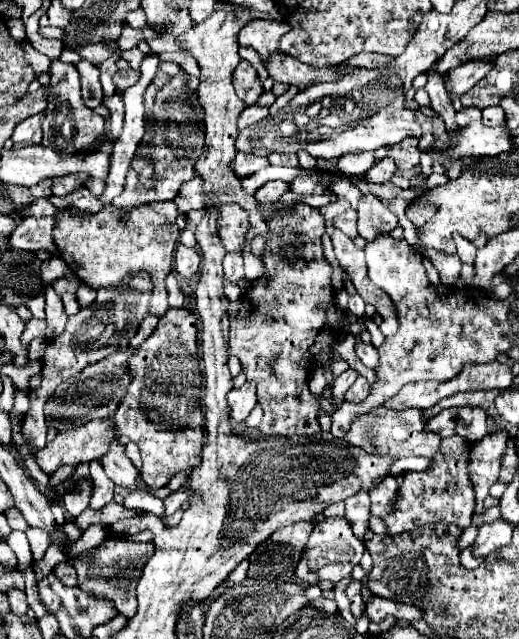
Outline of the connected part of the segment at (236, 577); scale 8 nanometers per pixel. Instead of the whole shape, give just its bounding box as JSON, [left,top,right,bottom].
[225,561,249,585]

